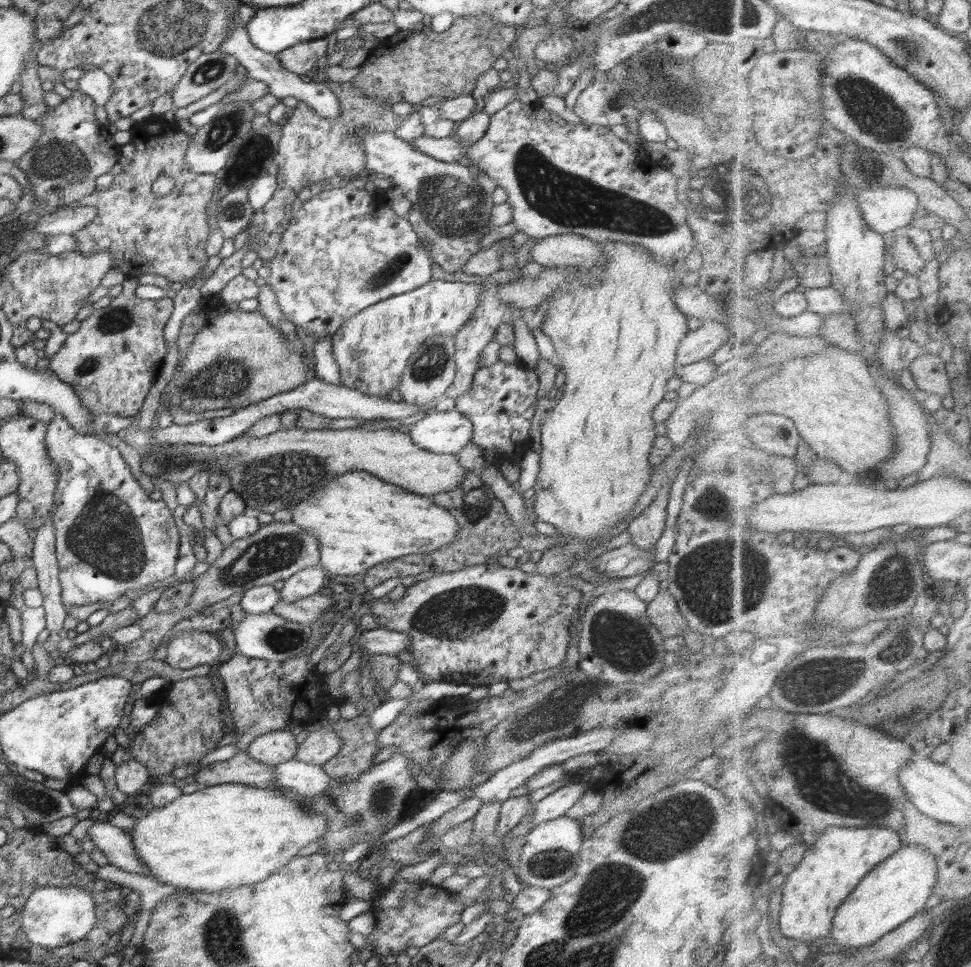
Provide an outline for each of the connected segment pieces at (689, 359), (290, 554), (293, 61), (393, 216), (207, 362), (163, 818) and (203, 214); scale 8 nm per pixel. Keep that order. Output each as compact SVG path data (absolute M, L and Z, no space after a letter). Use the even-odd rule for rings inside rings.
M707 320L694 331L689 331L677 349L677 366L690 365L708 359L730 337L722 322Z
M274 520L270 524L261 525L256 533L246 538L235 539L222 551L218 559L210 563L205 573L192 579L194 591L190 595L190 601L184 608L183 614L198 612L202 608L226 600L232 594L244 592L246 589L274 584L277 580L286 580L306 567L320 564L320 544L316 536L304 532L292 521Z
M327 39L304 41L275 54L280 64L294 74L309 74L318 61L325 59L328 52Z
M352 184L346 185L343 188L324 187L319 193L309 198L306 206L298 210L291 216L291 222L287 225L286 231L282 234L281 242L277 254L272 258L270 265L270 277L267 278L268 285L274 290L278 304L282 308L282 312L286 314L286 318L295 325L306 328L306 332L310 334L312 339L320 339L321 337L333 335L338 329L352 318L355 314L362 312L365 308L373 304L382 302L387 298L407 294L412 290L418 289L420 286L432 281L431 272L432 262L430 257L424 250L424 247L419 241L418 234L414 231L412 224L406 217L398 216L389 206L386 197L370 195L368 191L362 188L357 188Z
M239 308L224 314L215 314L209 309L203 311L206 311L204 324L196 333L192 344L188 346L184 359L179 360L172 379L161 394L162 399L168 398L170 407L180 406L192 412L218 410L222 407L242 408L294 390L311 379L312 374L308 372L298 347L292 348L286 336L280 330L276 330L257 310L245 312Z
M218 784L216 786L207 786L191 794L182 793L180 797L174 799L174 802L166 803L164 806L154 807L148 815L135 820L134 827L128 834L132 838L134 849L138 852L138 858L150 870L150 874L154 876L154 880L158 880L162 884L172 884L176 888L186 888L186 890L190 891L215 893L221 890L256 884L262 878L268 878L270 874L274 874L276 870L286 865L292 857L296 857L300 849L311 842L319 841L319 838L323 836L323 832L326 830L327 821L324 814L316 814L310 808L304 808L298 800L292 800L292 798L284 796L280 790L276 790L275 788L254 788L254 786L244 784Z
M153 116L147 119L151 122L150 125L146 125L147 131L140 133L137 129L134 130L134 140L131 144L136 146L136 151L134 156L132 156L130 164L123 166L122 171L115 176L115 180L110 185L107 190L97 192L93 197L89 197L87 201L83 199L82 201L69 203L67 206L78 207L83 203L90 203L99 211L99 219L90 222L87 226L84 226L81 230L73 233L73 238L77 242L78 251L85 256L93 256L94 254L101 254L108 252L114 261L113 268L119 270L126 278L128 277L140 277L144 274L156 274L158 276L163 276L168 279L172 284L183 284L188 283L189 281L195 279L195 276L198 275L200 270L203 270L206 267L206 262L208 261L209 256L205 252L206 241L208 240L209 229L208 221L209 214L207 212L208 203L211 202L212 192L214 192L214 178L215 174L198 174L194 171L191 171L188 165L185 162L185 152L188 148L188 143L191 141L192 136L188 135L185 131L182 131L177 124L176 120L171 120L170 116ZM160 176L170 176L175 180L174 188L170 193L164 196L157 196L152 192L152 183Z

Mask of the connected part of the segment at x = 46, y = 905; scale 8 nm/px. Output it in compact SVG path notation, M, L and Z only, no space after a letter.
M42 887L29 894L23 905L21 930L32 944L56 948L84 938L95 922L95 904L90 892L78 887Z

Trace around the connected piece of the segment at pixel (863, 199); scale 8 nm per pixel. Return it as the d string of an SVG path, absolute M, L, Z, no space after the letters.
M898 184L866 189L860 193L859 202L872 230L885 236L912 225L921 206L918 192Z

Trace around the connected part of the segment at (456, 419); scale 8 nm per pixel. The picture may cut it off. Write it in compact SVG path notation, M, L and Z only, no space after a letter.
M431 411L422 419L403 427L408 436L412 438L412 442L424 450L435 452L436 454L460 454L460 450L472 442L473 424L468 420L467 416L460 412L453 411Z

